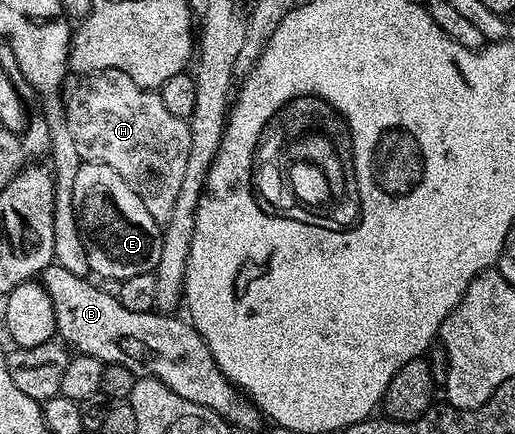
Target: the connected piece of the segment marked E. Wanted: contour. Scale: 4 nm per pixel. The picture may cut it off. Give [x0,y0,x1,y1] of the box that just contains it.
[73,163,163,282]

